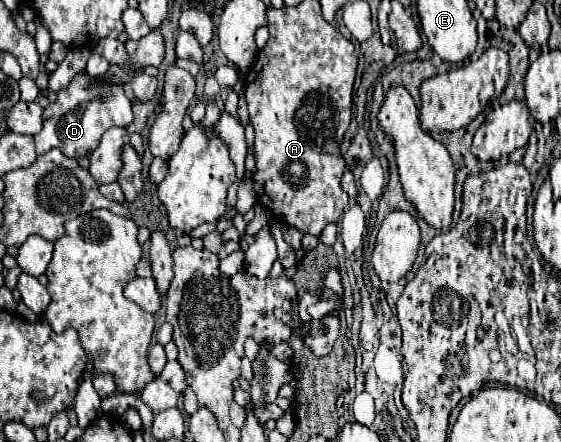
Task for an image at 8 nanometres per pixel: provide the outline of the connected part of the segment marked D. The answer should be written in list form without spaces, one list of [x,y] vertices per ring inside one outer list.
[[[81,72],[75,80],[67,86],[67,90],[57,92],[57,100],[43,110],[43,130],[35,134],[37,154],[45,154],[51,148],[59,148],[69,158],[83,158],[89,156],[101,136],[115,126],[127,126],[133,120],[131,102],[123,92],[123,86],[117,84],[101,84],[97,78]]]

